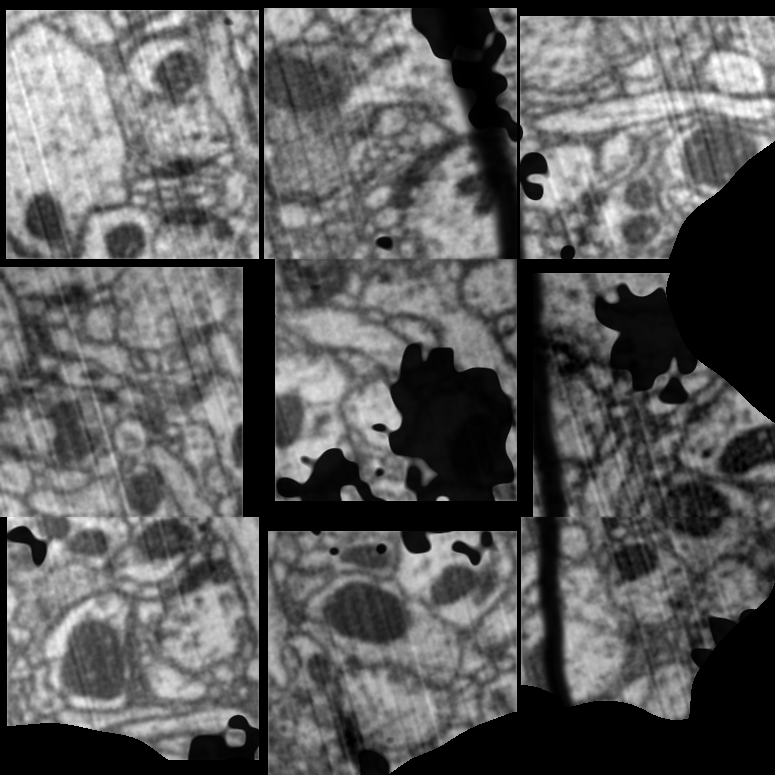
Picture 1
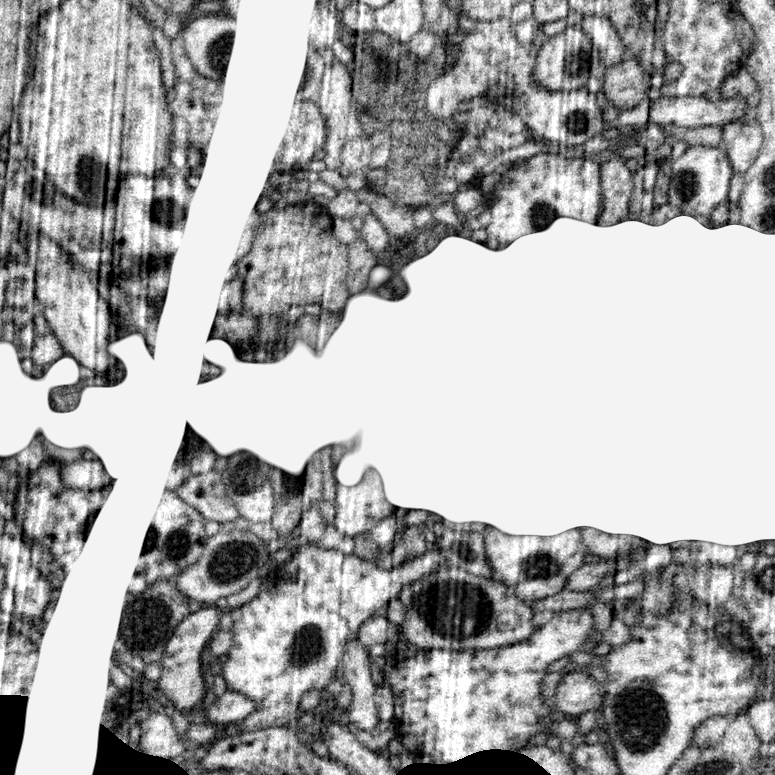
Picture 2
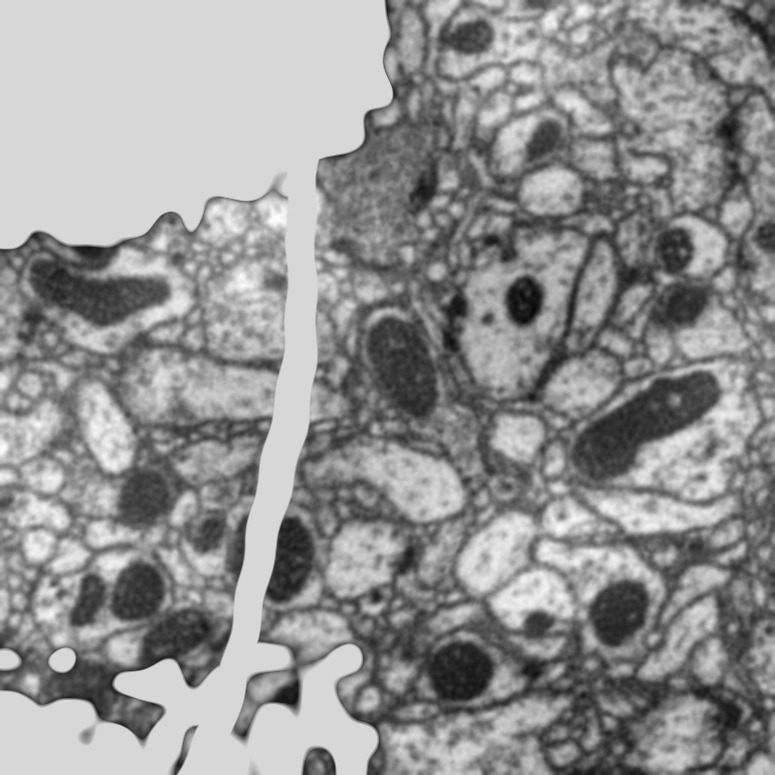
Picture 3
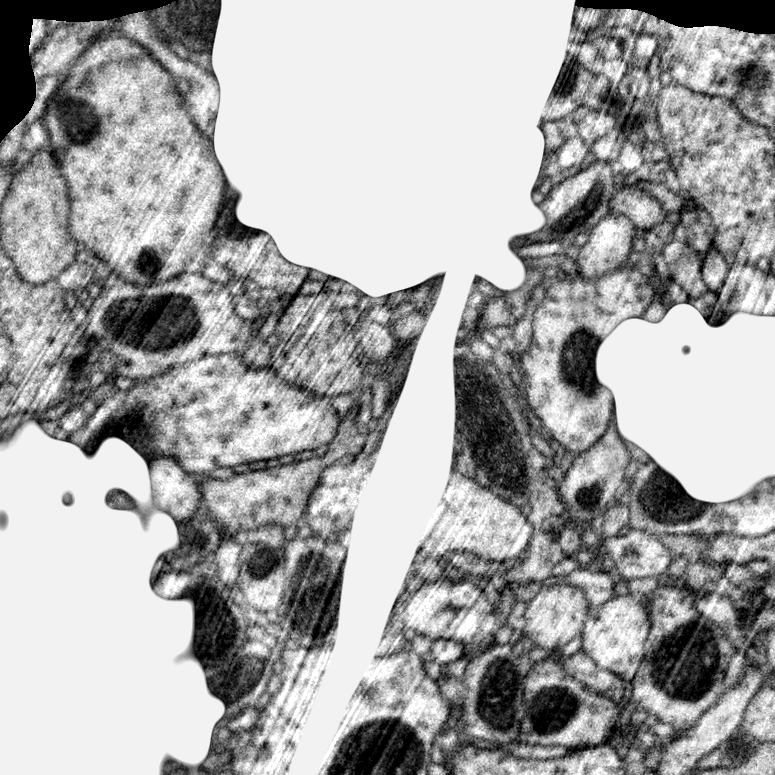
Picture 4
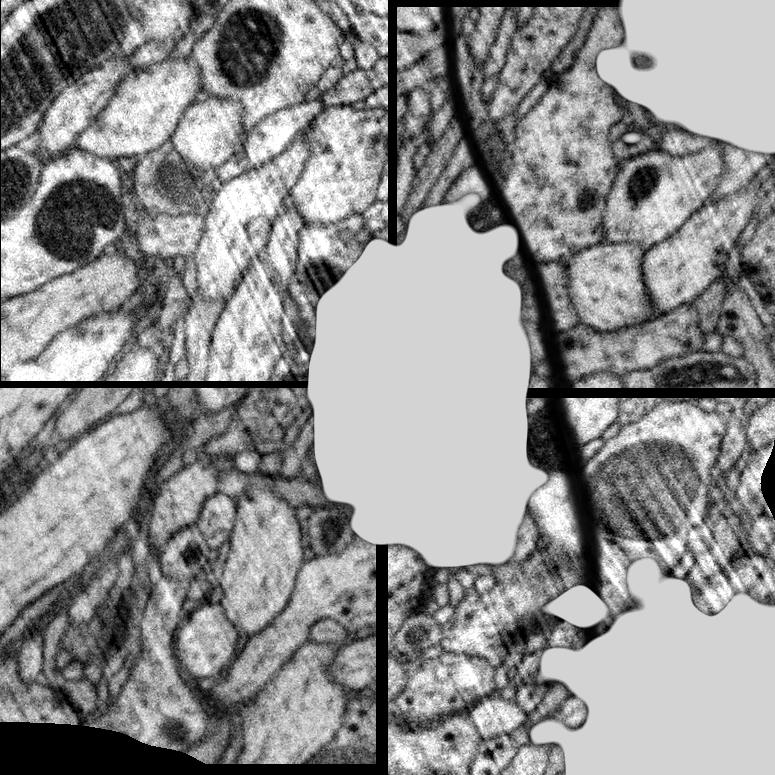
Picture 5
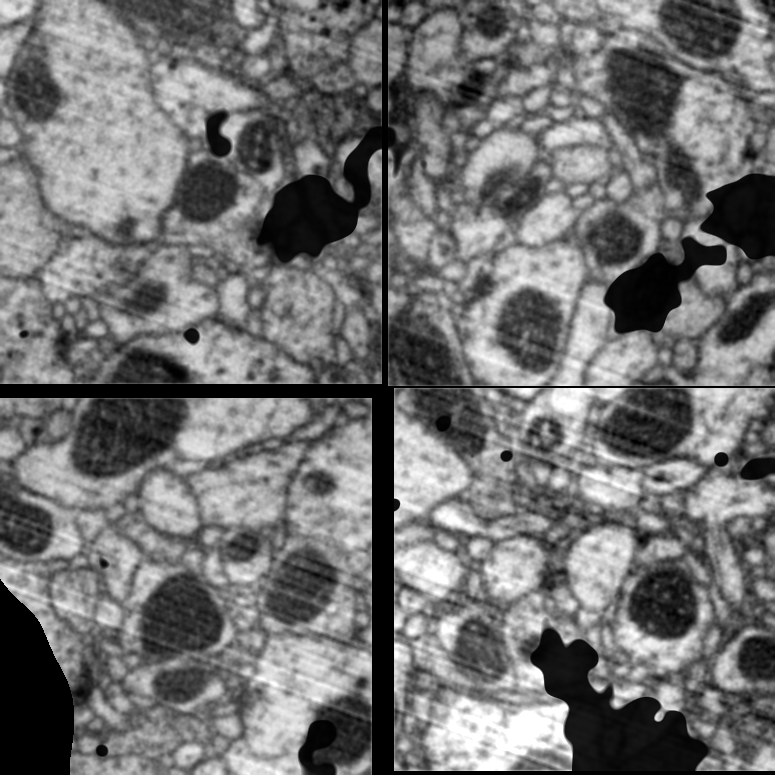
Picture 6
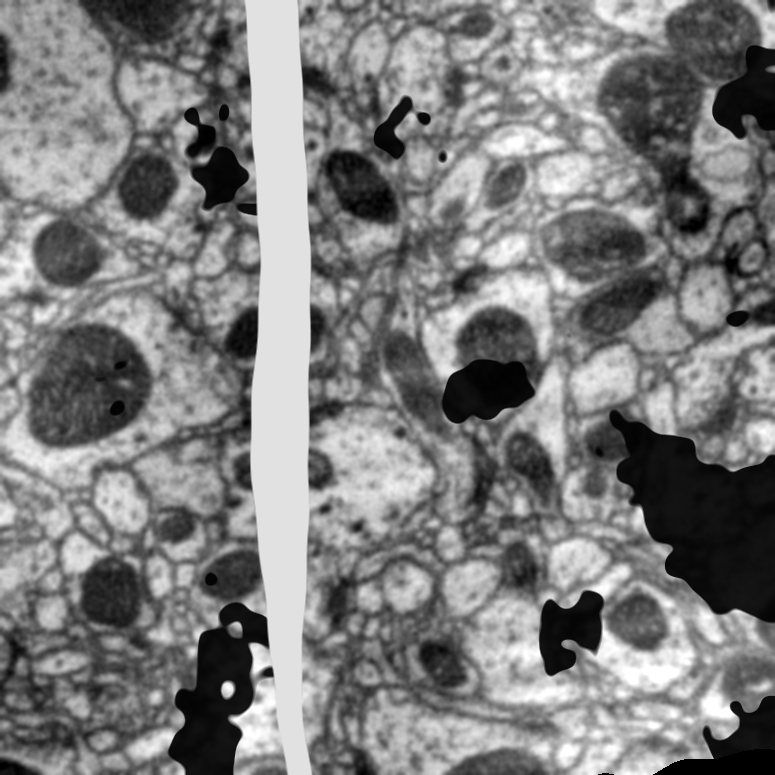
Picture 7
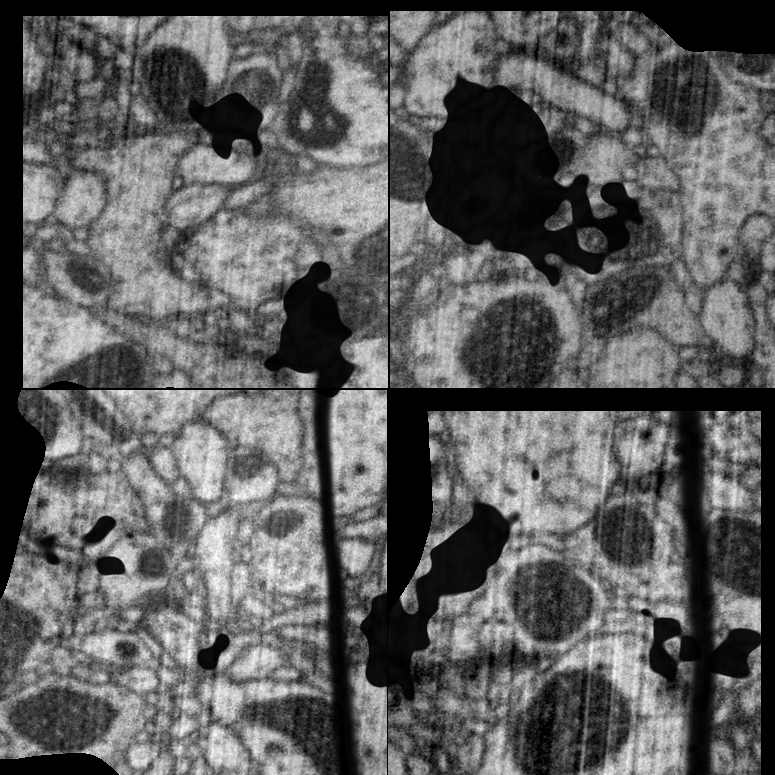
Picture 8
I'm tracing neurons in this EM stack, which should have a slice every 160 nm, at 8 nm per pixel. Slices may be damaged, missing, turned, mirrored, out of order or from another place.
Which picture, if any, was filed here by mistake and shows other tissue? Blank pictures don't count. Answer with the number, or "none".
5

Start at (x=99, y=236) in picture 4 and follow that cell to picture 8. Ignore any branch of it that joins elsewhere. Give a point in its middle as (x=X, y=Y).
(x=531, y=425)

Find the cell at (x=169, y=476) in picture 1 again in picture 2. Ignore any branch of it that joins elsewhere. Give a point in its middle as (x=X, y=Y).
(x=356, y=660)

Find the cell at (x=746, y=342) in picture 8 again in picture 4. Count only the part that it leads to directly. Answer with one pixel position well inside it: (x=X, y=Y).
(x=759, y=298)

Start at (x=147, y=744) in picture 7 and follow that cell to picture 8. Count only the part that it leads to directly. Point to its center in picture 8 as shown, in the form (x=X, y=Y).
(x=258, y=662)

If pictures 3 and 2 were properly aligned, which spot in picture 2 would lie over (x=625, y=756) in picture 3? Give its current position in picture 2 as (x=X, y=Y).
(x=631, y=699)

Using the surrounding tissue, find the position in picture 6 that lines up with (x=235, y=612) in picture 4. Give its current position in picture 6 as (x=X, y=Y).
(x=223, y=599)

